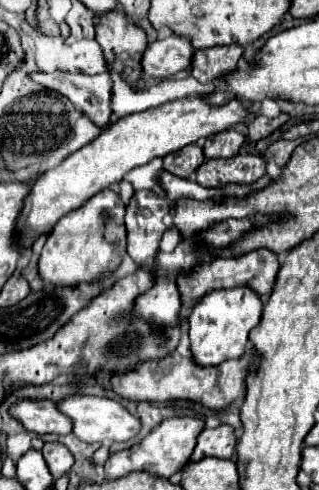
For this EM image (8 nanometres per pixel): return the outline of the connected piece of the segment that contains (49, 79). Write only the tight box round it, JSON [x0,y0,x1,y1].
[29,72,111,126]

